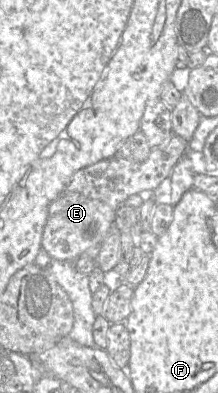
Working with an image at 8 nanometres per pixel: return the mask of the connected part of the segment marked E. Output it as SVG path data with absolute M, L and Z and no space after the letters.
M178 135L153 148L144 162L116 156L78 171L61 195L50 205L42 236L42 249L53 259L75 261L88 249L99 248L114 229L116 210L131 195L152 192L185 155L189 141Z

